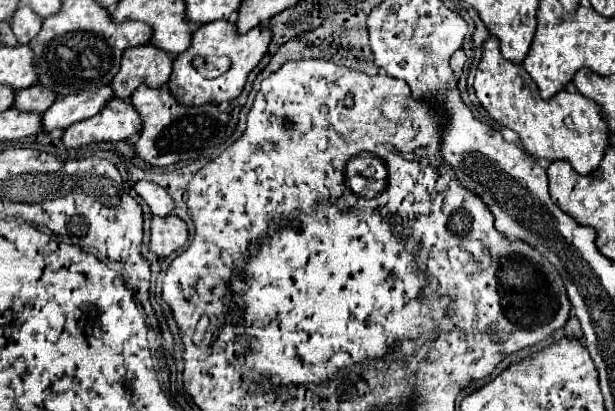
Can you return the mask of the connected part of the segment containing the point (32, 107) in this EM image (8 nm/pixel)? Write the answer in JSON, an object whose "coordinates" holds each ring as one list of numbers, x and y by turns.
{"coordinates":[[40,83,16,91,16,109,22,111,34,111,34,113,44,113,46,107,50,107,56,101,56,93,50,87,44,87]]}

